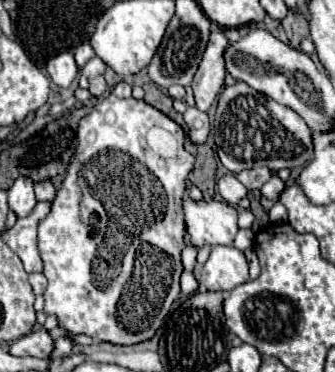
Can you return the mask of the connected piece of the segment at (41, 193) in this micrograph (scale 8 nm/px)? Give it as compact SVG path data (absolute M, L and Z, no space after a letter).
M49 181L35 185L35 195L39 201L53 201L55 199L55 187Z

